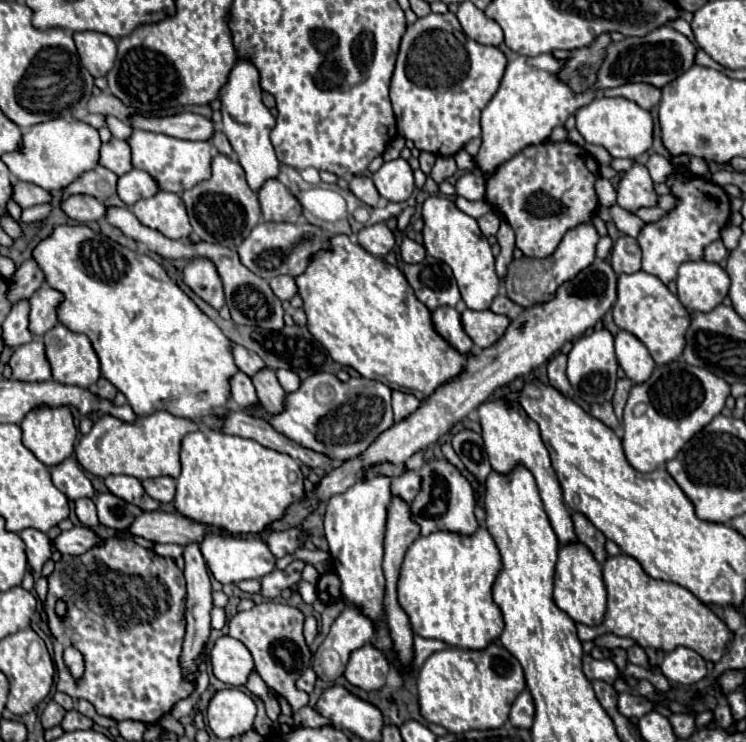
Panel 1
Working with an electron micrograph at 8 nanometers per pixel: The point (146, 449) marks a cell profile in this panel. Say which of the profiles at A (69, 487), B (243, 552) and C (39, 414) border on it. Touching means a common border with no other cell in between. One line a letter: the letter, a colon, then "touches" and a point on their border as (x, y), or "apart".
A: touches (81, 467)
B: apart
C: touches (75, 443)

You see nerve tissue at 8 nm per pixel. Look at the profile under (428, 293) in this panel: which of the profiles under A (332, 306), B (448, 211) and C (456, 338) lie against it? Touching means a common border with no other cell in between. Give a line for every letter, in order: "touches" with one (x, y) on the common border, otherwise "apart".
A: touches (414, 292)
B: touches (452, 273)
C: touches (445, 305)

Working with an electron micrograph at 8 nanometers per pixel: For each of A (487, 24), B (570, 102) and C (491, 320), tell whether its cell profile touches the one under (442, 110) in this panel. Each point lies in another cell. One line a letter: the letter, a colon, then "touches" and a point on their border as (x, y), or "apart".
A: touches (471, 37)
B: touches (490, 99)
C: apart

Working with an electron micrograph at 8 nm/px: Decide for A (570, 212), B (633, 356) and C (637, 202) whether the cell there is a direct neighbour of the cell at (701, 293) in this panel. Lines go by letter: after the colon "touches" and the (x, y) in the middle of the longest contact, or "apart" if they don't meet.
A: apart
B: apart
C: apart

